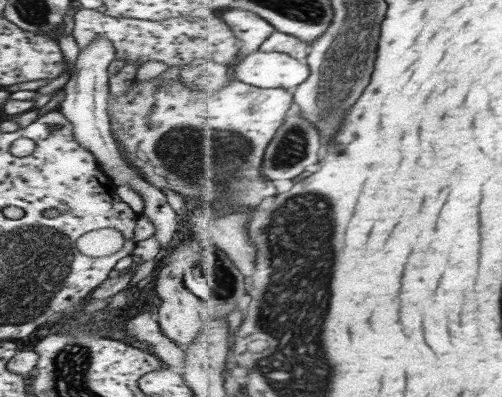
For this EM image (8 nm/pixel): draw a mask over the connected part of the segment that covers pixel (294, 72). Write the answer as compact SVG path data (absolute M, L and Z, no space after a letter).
M257 50L242 55L232 66L232 78L260 88L285 88L293 91L311 75L305 60L288 53Z

